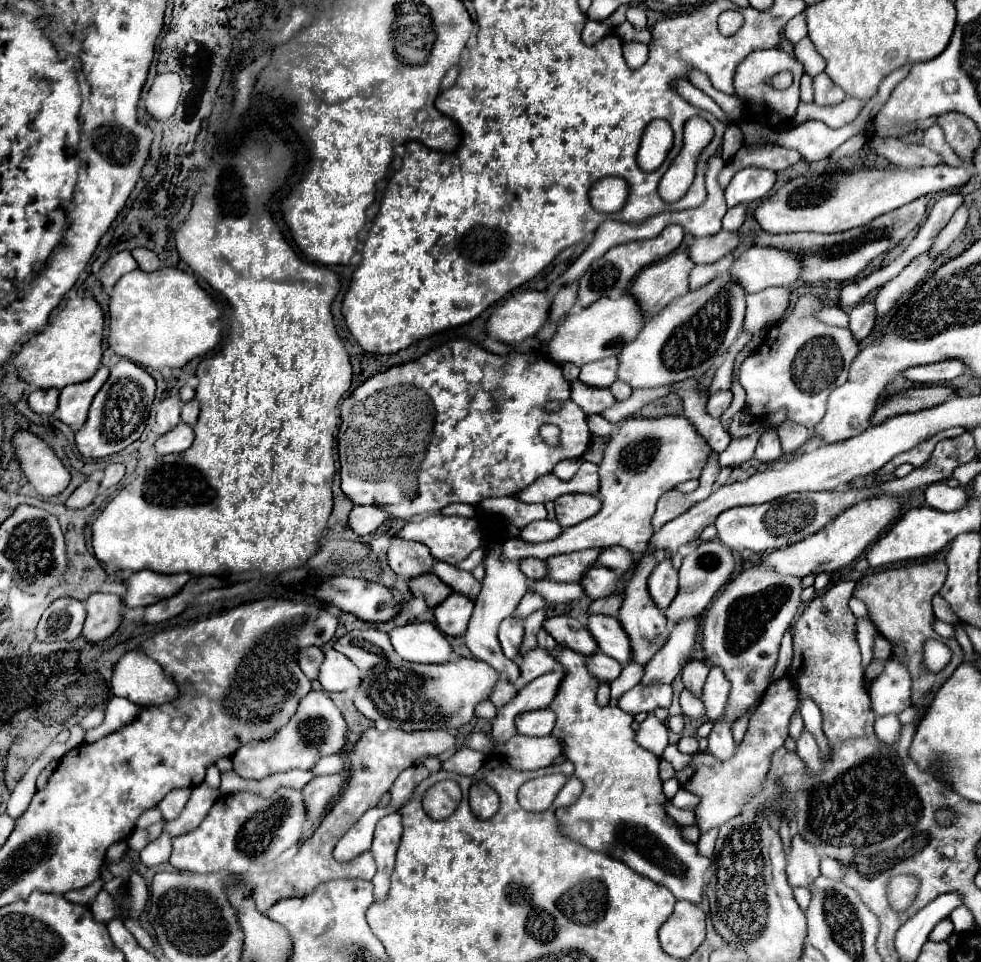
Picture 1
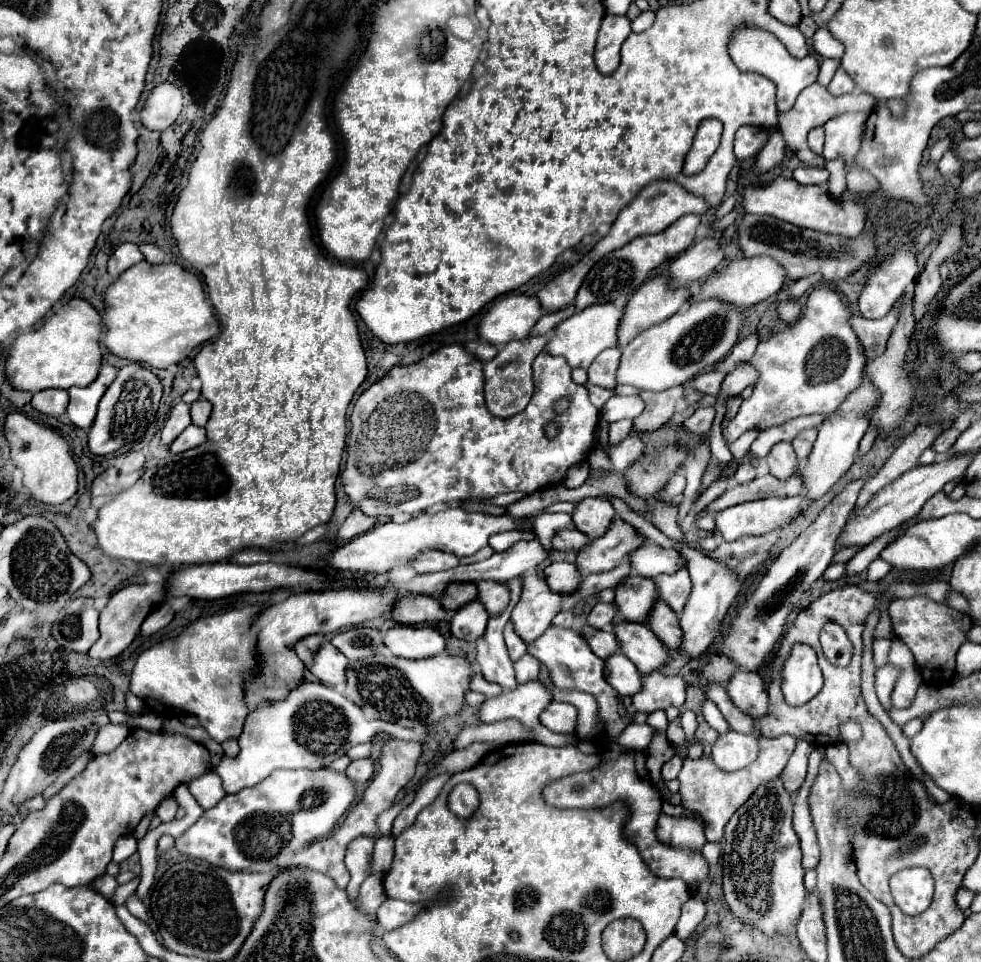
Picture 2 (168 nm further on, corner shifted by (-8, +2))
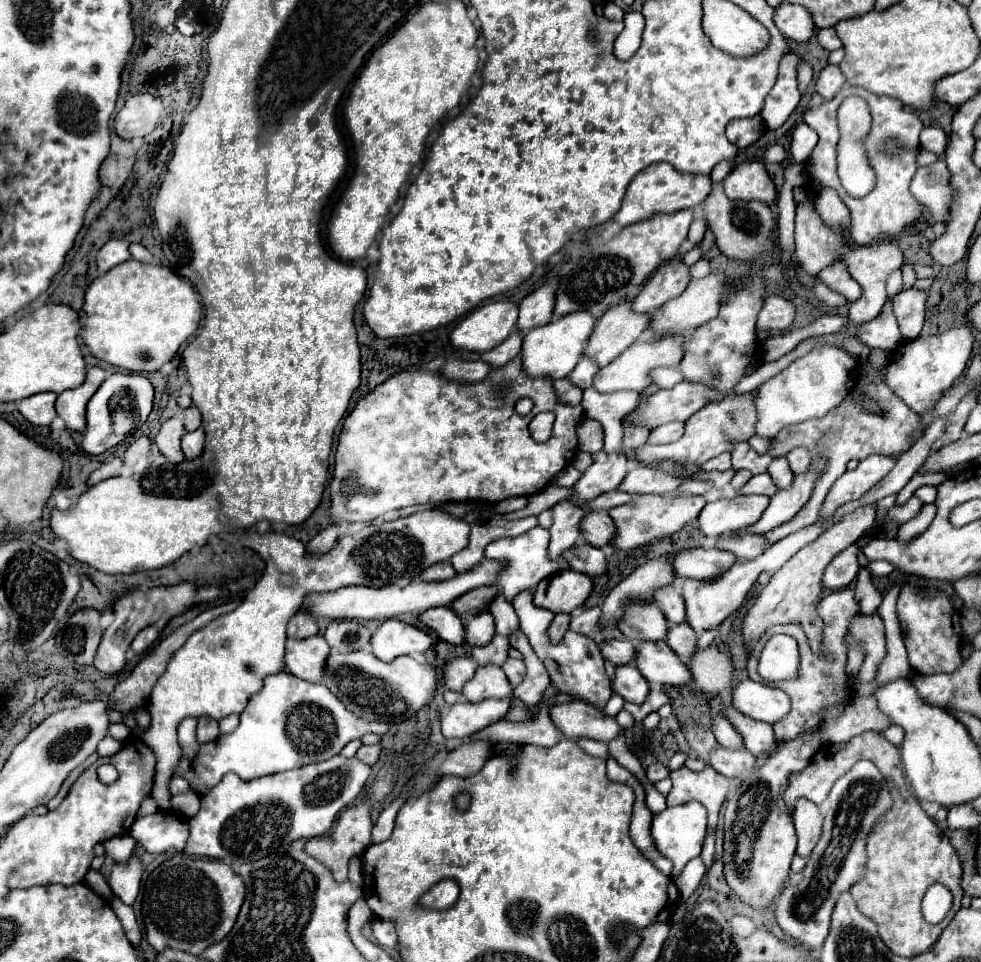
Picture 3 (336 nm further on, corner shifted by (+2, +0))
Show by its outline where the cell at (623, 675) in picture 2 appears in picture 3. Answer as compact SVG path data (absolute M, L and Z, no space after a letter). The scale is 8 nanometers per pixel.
M633 663L615 667L615 677L611 681L611 687L617 695L621 695L629 703L641 703L649 693L649 683L633 667Z

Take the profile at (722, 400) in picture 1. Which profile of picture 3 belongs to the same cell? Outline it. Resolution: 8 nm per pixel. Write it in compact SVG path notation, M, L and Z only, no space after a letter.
M673 421L673 423L665 423L657 429L651 431L649 435L649 441L647 443L653 443L653 445L661 445L661 443L673 443L677 439L681 439L685 431L685 423L683 421Z

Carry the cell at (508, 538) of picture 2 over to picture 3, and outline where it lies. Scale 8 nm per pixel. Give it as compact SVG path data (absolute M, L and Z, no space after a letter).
M535 527L535 529L531 529L523 535L513 537L513 539L501 539L493 542L485 549L485 557L507 561L507 567L499 575L499 587L503 589L503 595L505 595L507 601L513 601L513 597L517 597L517 593L537 587L537 583L541 579L547 579L555 571L567 567L567 563L563 563L561 559L559 561L547 559L547 545L549 545L549 531L545 531L541 527Z

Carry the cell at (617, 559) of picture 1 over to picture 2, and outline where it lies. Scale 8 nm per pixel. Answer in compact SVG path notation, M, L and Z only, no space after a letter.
M645 543L637 551L629 555L633 565L633 573L641 577L657 577L657 575L673 575L679 567L687 567L687 559L677 549L663 549L659 545Z

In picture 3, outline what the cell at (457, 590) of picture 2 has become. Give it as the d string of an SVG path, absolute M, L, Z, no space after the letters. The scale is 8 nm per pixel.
M477 587L461 597L457 597L451 605L451 609L461 617L469 617L469 615L477 615L481 611L487 609L489 601L495 597L495 587Z

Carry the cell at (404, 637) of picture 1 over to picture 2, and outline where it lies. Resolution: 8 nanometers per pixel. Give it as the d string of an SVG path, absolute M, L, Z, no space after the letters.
M395 625L383 635L383 643L395 657L403 659L425 659L445 651L445 639L433 627Z

